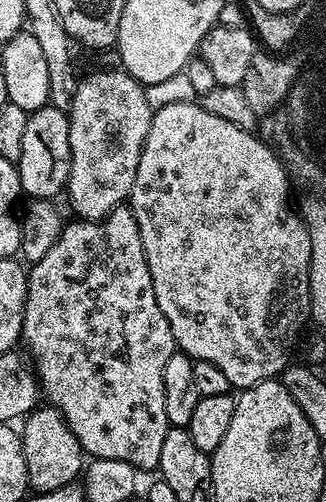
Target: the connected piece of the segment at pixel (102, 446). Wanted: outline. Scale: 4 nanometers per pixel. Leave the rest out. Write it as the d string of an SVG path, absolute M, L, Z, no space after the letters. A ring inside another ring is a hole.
M121 205L113 209L112 214L100 222L75 222L65 222L62 233L50 249L50 253L46 253L42 261L31 264L27 268L28 288L20 338L23 346L28 346L27 354L30 359L32 354L31 362L34 364L34 374L43 398L64 414L64 420L67 421L68 428L74 433L74 437L78 437L85 456L92 459L126 461L140 473L155 472L160 466L162 441L166 441L166 433L170 426L166 417L166 389L162 381L162 373L166 369L166 361L170 361L170 357L177 350L177 345L162 309L158 309L158 297L154 297L154 281L146 265L146 253L142 249L142 237L138 233L138 221L134 217L131 206Z

